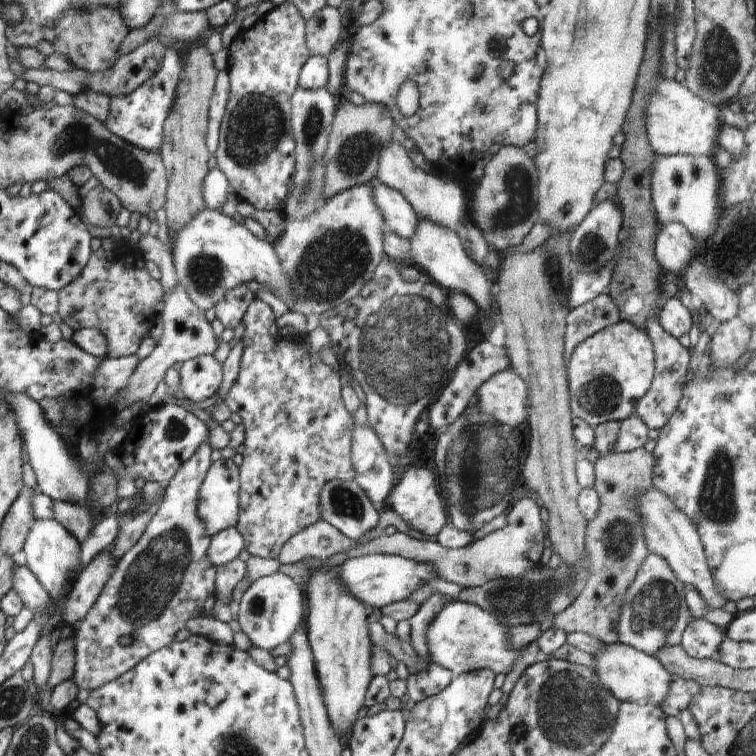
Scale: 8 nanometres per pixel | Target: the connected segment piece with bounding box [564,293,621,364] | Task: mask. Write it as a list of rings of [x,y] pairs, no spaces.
[[[608,293],[600,294],[592,301],[572,309],[566,318],[565,363],[568,364],[571,360],[578,344],[620,320],[619,310]]]

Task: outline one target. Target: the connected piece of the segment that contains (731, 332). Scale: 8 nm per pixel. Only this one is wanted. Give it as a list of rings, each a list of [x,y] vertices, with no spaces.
[[[737,316],[730,321],[722,323],[714,332],[710,340],[710,350],[707,351],[717,367],[735,366],[738,359],[746,352],[750,342],[752,328]]]

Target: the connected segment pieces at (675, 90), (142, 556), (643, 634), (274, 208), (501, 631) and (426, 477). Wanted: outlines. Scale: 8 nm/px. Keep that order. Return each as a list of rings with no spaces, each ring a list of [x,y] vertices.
[[[661,78],[647,107],[647,134],[656,155],[703,155],[714,157],[723,123],[721,110],[712,102],[695,96],[683,83]]]
[[[207,441],[188,461],[179,466],[178,472],[165,488],[162,505],[150,520],[146,531],[136,545],[118,560],[100,597],[82,623],[75,628],[75,668],[72,680],[78,689],[86,689],[92,693],[132,671],[136,664],[155,651],[168,644],[172,645],[176,633],[186,628],[192,618],[204,613],[206,599],[215,596],[218,567],[210,563],[207,554],[212,537],[208,535],[199,516],[199,493],[211,466],[211,450]]]
[[[650,553],[645,559],[633,584],[630,584],[626,592],[623,606],[624,604],[628,613],[624,613],[619,618],[619,642],[648,655],[655,656],[660,648],[667,645],[681,645],[681,637],[693,619],[685,600],[685,585],[676,579],[674,572],[667,564],[667,560],[655,553]]]
[[[286,1],[281,6],[274,7],[272,11],[260,17],[256,24],[250,28],[242,28],[239,34],[232,40],[230,48],[228,48],[228,78],[230,78],[230,98],[224,110],[224,118],[220,124],[219,146],[215,156],[217,157],[218,164],[216,167],[224,172],[228,178],[230,187],[235,191],[240,201],[251,204],[257,211],[270,211],[272,213],[281,213],[284,207],[284,200],[288,198],[288,185],[293,178],[295,170],[295,141],[290,132],[290,116],[291,116],[291,97],[294,95],[298,87],[298,80],[302,66],[309,60],[309,53],[305,42],[305,27],[306,20],[298,11],[296,5],[292,2]]]
[[[452,601],[432,620],[427,629],[428,651],[431,660],[450,670],[454,676],[489,669],[494,675],[507,675],[520,652],[509,640],[509,628],[494,614],[466,601]]]
[[[409,468],[402,475],[388,500],[388,508],[398,514],[412,529],[428,536],[438,535],[450,521],[450,517],[444,500],[436,490],[436,480],[432,472],[426,468]]]

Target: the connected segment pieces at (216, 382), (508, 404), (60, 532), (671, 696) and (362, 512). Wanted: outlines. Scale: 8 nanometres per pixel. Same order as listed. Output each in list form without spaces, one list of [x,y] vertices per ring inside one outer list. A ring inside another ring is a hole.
[[[214,355],[198,356],[185,361],[179,371],[180,387],[186,398],[198,404],[219,392],[223,364]]]
[[[512,368],[494,374],[475,397],[478,412],[491,414],[497,422],[515,430],[527,420],[529,385]]]
[[[55,519],[35,520],[23,551],[26,553],[28,561],[27,568],[49,592],[52,600],[56,603],[61,597],[68,596],[81,572],[81,562],[79,561],[81,544],[73,538],[72,534]]]
[[[674,677],[666,699],[660,704],[666,717],[679,718],[690,707],[690,702],[702,691],[702,686],[691,679]]]
[[[331,479],[326,482],[319,493],[319,502],[319,516],[353,542],[363,538],[364,534],[374,528],[380,519],[380,511],[372,505],[366,492],[362,491],[354,479],[348,481]]]

